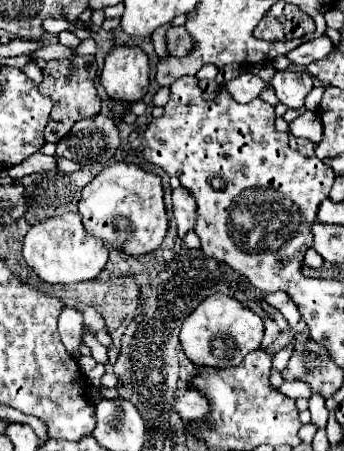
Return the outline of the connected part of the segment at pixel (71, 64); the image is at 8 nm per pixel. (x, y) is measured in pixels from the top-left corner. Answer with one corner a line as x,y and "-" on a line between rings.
71,56
65,60
49,60
43,68
43,82
39,84
39,92
53,100
53,110
49,122
45,126
45,140
59,142
75,122
83,118
91,118
101,112
101,102
95,90
97,64
95,56

